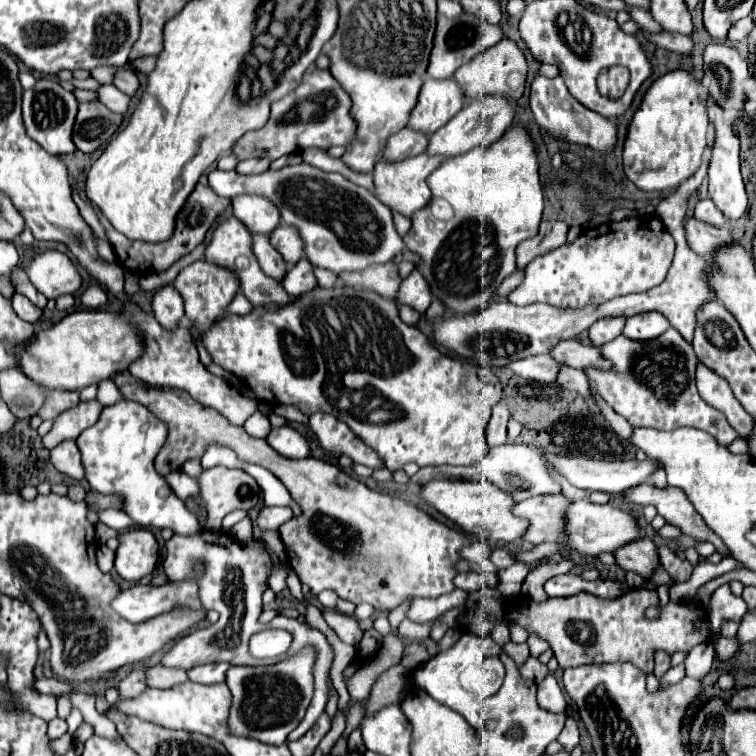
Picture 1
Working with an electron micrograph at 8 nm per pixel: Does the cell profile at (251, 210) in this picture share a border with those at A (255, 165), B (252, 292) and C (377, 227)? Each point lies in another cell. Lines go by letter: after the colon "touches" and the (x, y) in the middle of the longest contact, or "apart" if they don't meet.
A: apart
B: touches (243, 224)
C: touches (264, 198)

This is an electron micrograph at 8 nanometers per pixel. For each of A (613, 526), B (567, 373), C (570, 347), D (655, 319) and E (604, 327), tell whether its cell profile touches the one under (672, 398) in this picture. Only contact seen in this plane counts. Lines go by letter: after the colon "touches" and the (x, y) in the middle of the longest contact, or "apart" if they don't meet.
A: apart
B: touches (588, 378)
C: touches (606, 358)
D: touches (645, 340)
E: touches (611, 340)

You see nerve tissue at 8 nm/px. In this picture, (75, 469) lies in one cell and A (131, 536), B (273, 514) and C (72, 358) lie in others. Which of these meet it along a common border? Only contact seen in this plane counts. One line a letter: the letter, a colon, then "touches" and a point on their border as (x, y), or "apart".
A: apart
B: apart
C: apart

